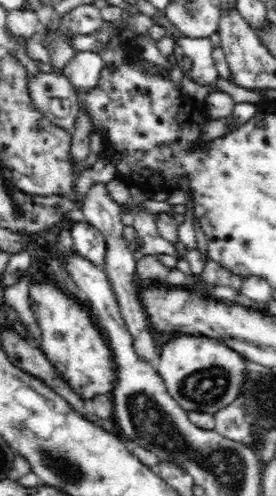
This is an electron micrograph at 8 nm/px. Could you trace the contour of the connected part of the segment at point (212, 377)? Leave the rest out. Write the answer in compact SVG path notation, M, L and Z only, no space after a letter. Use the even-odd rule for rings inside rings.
M181 335L159 342L158 375L168 394L184 409L216 414L236 401L247 361L224 342L196 335Z

